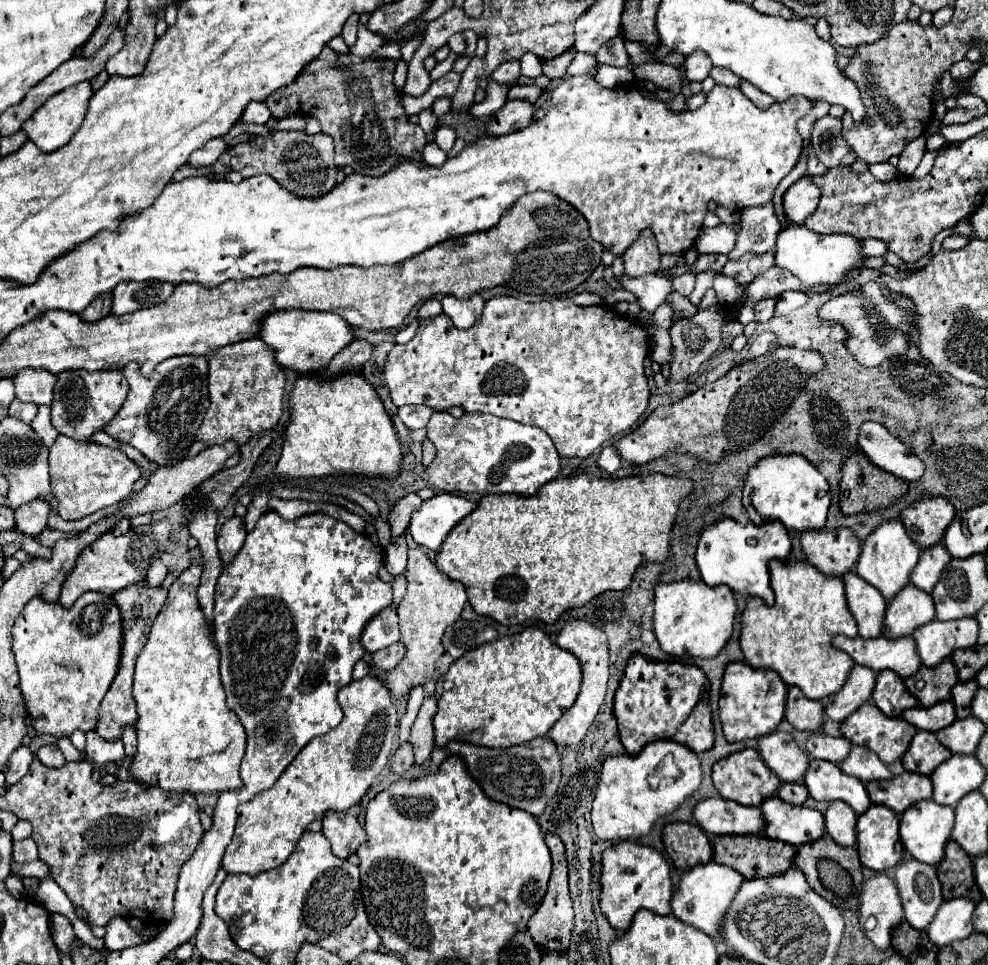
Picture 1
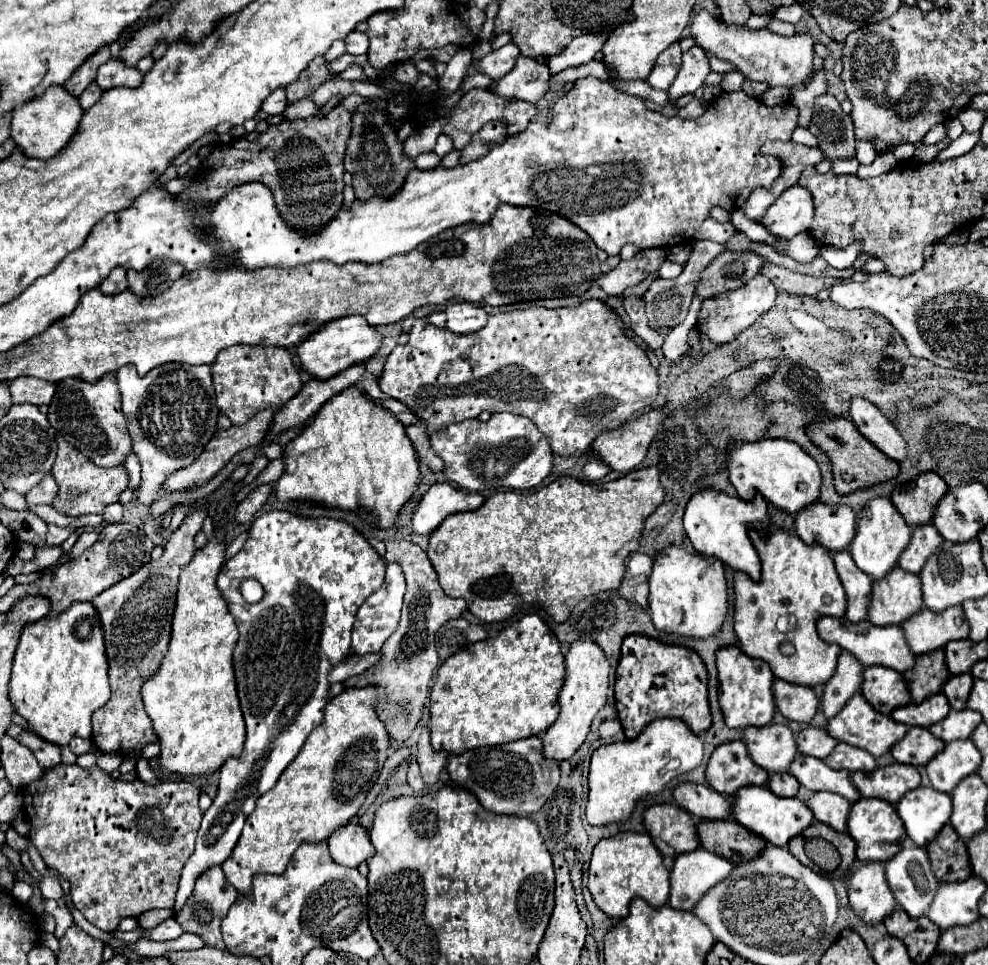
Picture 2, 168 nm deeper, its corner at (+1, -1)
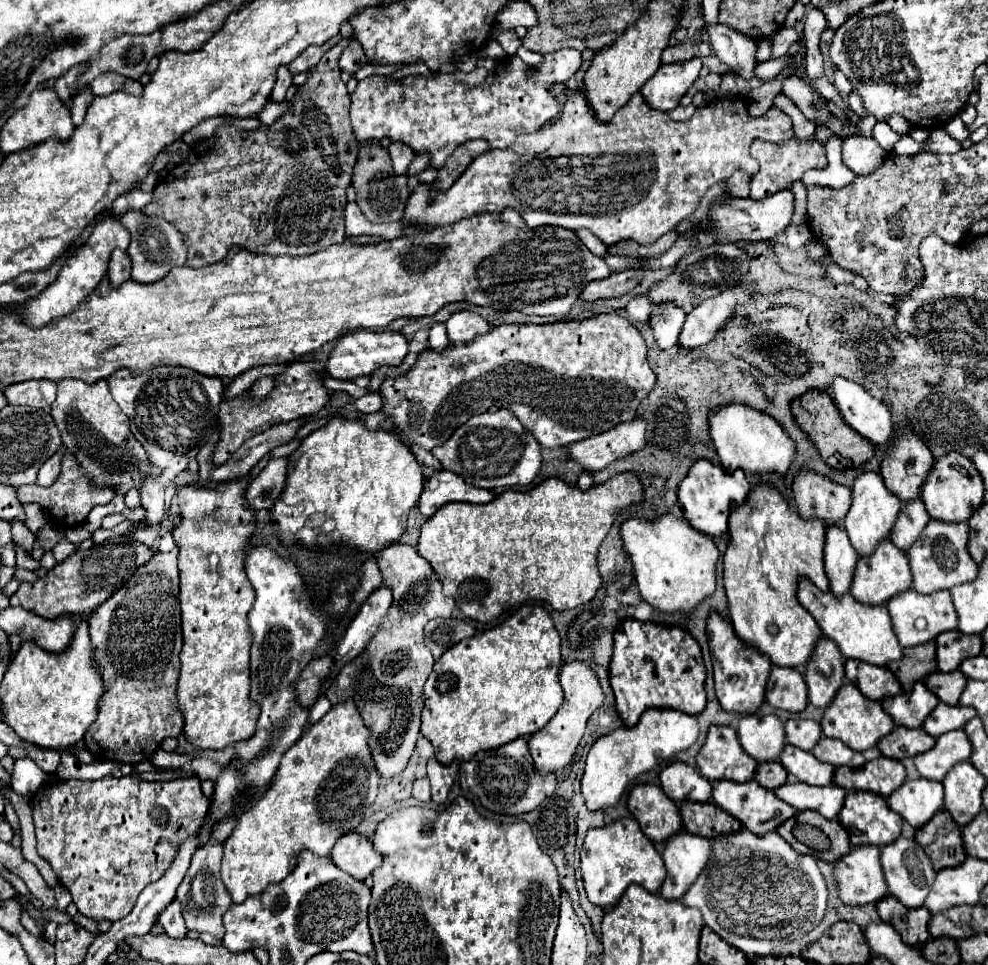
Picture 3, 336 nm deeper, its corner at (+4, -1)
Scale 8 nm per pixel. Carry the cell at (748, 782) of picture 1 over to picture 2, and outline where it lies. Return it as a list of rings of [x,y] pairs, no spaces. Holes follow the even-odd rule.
[[[727,741],[717,745],[705,773],[709,785],[723,795],[733,795],[745,785],[767,785],[769,779],[765,769],[751,761],[743,741]]]

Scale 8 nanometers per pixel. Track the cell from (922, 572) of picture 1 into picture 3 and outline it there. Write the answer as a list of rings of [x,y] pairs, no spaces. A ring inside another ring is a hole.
[[[922,499],[908,501],[902,507],[902,513],[898,515],[898,525],[894,525],[894,535],[890,535],[890,541],[898,549],[908,551],[910,545],[914,545],[918,537],[924,533],[928,521],[930,521],[930,515],[926,513]]]

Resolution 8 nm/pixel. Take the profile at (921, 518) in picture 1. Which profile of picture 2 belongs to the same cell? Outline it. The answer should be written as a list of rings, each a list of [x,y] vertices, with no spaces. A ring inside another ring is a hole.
[[[921,473],[921,477],[915,477],[909,485],[893,489],[891,501],[909,525],[919,525],[931,521],[937,501],[941,501],[945,491],[947,485],[937,473]]]

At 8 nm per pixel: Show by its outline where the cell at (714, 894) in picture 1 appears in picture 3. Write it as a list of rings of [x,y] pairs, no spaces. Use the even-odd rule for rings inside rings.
[[[686,831],[676,833],[670,837],[670,841],[666,841],[662,857],[668,869],[668,877],[662,883],[660,895],[664,899],[678,901],[708,865],[712,857],[712,843],[706,837],[698,837]]]

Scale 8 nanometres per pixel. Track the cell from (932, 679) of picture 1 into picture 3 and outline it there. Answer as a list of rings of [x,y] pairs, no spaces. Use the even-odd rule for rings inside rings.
[[[928,641],[926,645],[916,645],[916,647],[904,649],[902,661],[894,661],[888,667],[902,683],[902,689],[908,693],[916,681],[922,681],[924,677],[928,677],[930,673],[934,673],[938,669],[936,643]]]

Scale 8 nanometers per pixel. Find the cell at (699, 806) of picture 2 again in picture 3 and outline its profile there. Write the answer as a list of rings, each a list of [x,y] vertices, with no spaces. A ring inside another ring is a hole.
[[[674,763],[660,773],[660,785],[664,793],[676,801],[694,801],[694,803],[708,803],[712,797],[712,785],[706,781],[694,767],[684,763]]]

